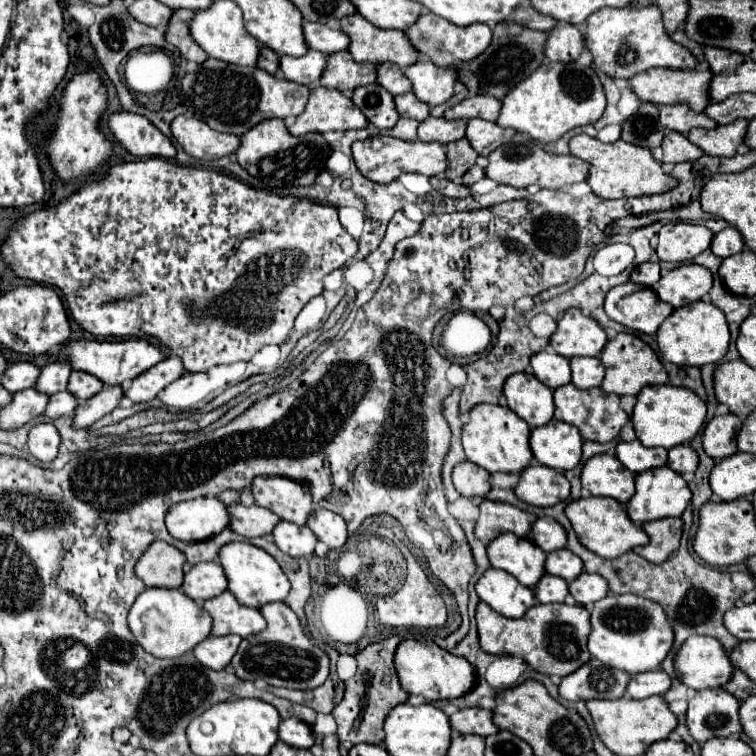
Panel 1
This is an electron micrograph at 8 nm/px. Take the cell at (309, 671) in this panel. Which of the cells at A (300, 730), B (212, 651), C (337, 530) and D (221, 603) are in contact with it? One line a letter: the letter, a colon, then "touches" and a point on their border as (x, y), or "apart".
A: apart
B: touches (234, 653)
C: apart
D: touches (263, 628)

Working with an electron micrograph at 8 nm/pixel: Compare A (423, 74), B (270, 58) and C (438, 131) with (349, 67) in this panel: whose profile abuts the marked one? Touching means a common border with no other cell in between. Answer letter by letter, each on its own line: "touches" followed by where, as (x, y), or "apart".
A: apart
B: apart
C: apart

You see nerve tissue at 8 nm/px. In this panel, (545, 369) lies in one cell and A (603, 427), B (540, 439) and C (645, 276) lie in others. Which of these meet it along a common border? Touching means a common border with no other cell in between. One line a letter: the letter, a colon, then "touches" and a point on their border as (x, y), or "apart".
A: touches (562, 385)
B: apart
C: apart

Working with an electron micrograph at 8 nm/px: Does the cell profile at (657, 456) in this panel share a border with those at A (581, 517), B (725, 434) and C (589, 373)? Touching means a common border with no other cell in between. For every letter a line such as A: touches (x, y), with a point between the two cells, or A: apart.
A: apart
B: apart
C: apart

